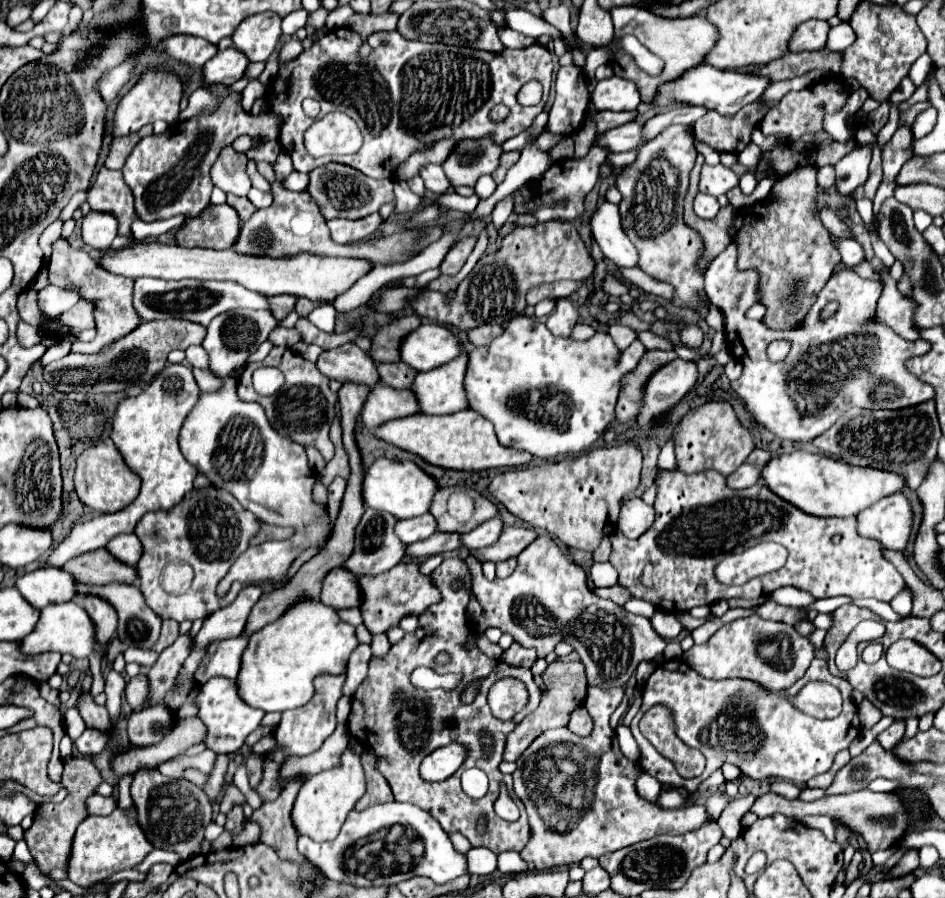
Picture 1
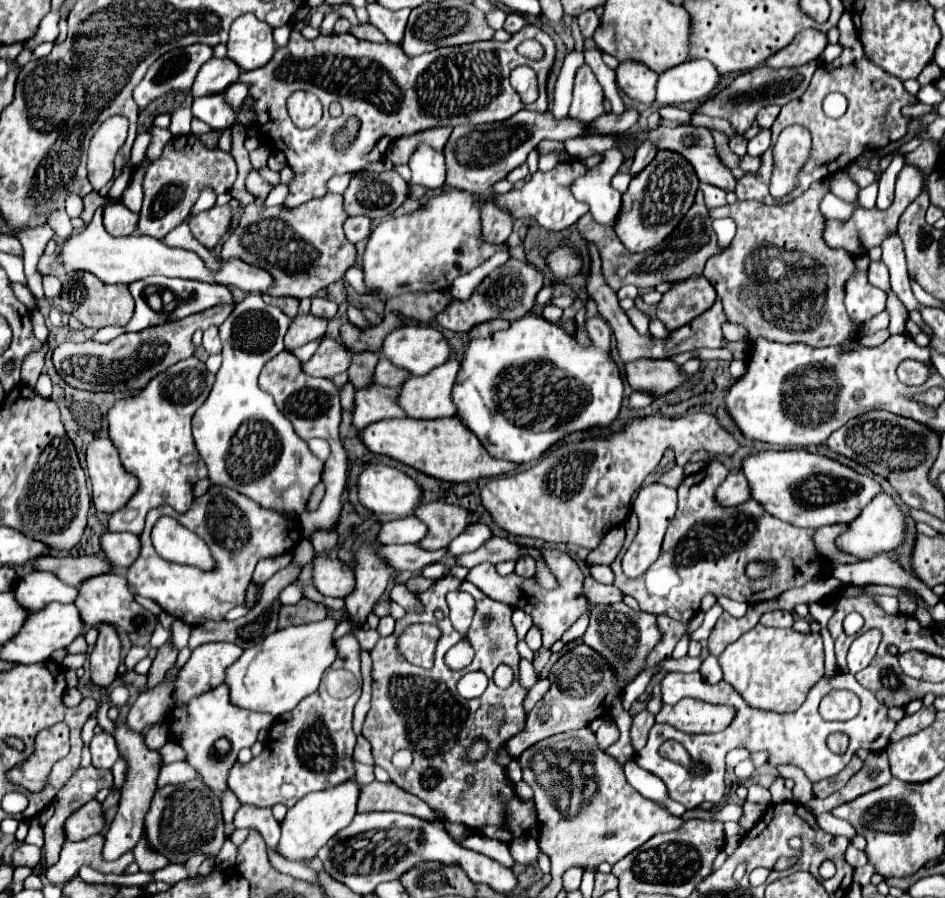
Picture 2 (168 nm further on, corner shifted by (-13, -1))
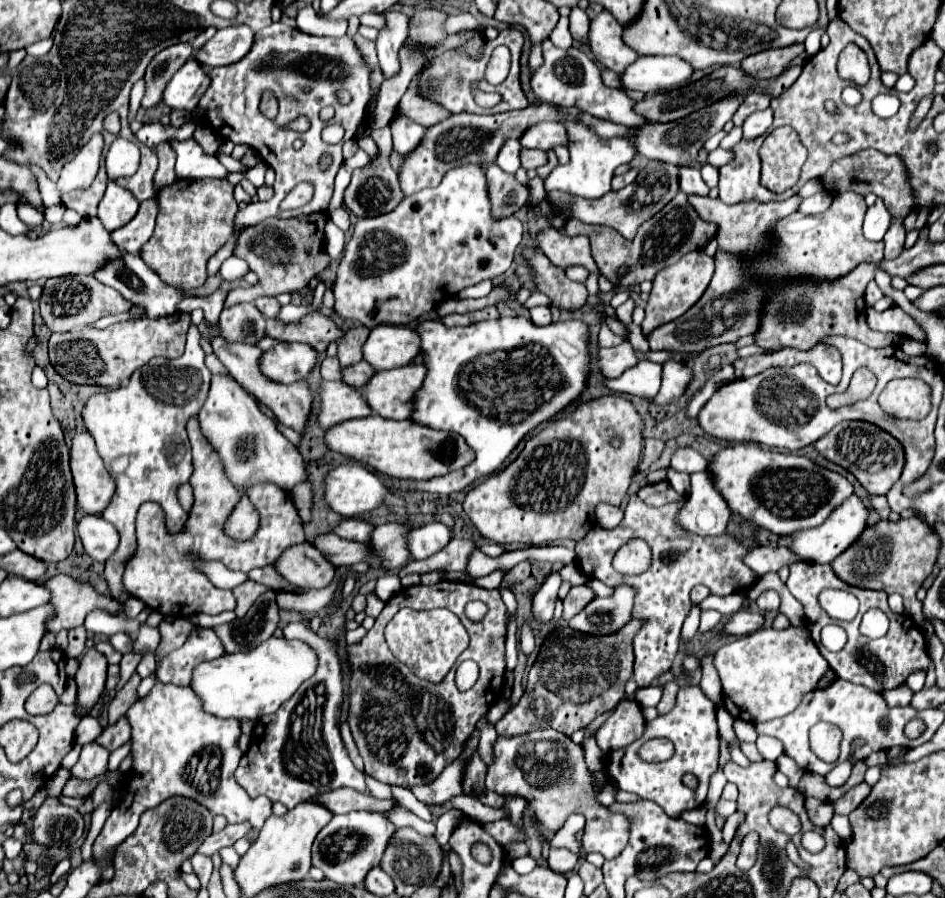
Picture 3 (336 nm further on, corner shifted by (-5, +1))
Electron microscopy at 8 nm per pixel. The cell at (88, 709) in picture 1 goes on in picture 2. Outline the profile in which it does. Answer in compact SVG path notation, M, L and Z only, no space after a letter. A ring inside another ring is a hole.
M115 723L115 729L113 729L113 737L117 741L117 747L119 747L119 755L121 759L125 759L127 763L127 773L125 773L125 783L121 787L121 801L119 801L119 811L117 811L117 817L113 819L111 827L109 827L109 833L105 835L105 847L103 847L103 857L113 861L117 857L121 857L125 851L133 849L143 833L143 819L145 819L145 813L149 809L149 801L157 789L157 777L159 777L159 771L163 769L163 759L161 759L161 753L155 751L155 749L149 749L145 745L145 739L141 733L129 729L125 723Z

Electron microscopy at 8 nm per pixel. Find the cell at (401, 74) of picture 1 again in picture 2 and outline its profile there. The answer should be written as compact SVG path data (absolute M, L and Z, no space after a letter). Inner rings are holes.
M535 25L521 29L507 43L493 39L483 43L441 47L417 57L405 55L401 45L389 41L361 41L351 33L307 41L293 29L289 45L283 49L277 47L277 53L269 65L257 71L245 71L239 81L251 83L249 95L255 99L253 109L257 115L257 125L261 133L273 141L273 149L277 145L277 151L285 153L287 165L295 171L295 179L289 183L291 195L287 197L285 205L297 207L309 199L323 197L327 193L325 183L333 175L343 175L383 161L389 143L401 137L411 137L433 127L497 123L513 117L521 109L531 109L537 113L549 111L547 77L553 69L555 53L557 49L551 35ZM525 39L537 39L543 45L545 57L541 61L531 61L517 53L517 45ZM519 65L529 65L537 73L539 99L535 103L523 105L517 91L509 83L509 73ZM295 91L311 91L323 105L323 119L309 131L299 131L287 113L287 99ZM333 101L341 103L341 117L331 117L327 113L329 103ZM351 115L361 121L361 129L351 141L349 149L345 153L337 153L329 141Z

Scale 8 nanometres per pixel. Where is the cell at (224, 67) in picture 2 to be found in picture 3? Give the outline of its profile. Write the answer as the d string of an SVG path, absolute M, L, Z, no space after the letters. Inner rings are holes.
M189 59L167 83L163 91L163 103L171 109L193 111L209 85L207 69Z

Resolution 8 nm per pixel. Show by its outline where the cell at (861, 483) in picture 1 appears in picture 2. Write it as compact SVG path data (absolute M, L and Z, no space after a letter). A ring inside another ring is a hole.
M805 449L761 451L749 455L743 459L743 473L753 489L753 499L761 501L761 505L765 505L775 517L797 527L819 529L833 523L851 523L859 517L865 505L881 493L881 485L873 477Z

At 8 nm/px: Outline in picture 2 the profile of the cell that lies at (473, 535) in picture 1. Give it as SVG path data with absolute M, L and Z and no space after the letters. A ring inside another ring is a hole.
M477 523L471 525L469 529L465 529L465 533L461 533L461 537L457 537L449 547L451 547L451 555L463 555L469 551L479 549L483 543L487 543L493 537L491 527Z

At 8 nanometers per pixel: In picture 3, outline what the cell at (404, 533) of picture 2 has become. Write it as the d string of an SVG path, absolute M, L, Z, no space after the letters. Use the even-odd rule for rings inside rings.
M343 519L339 525L335 525L331 529L331 533L335 533L335 535L349 539L349 541L359 541L359 543L365 543L369 539L371 531L373 531L373 525L363 519Z

